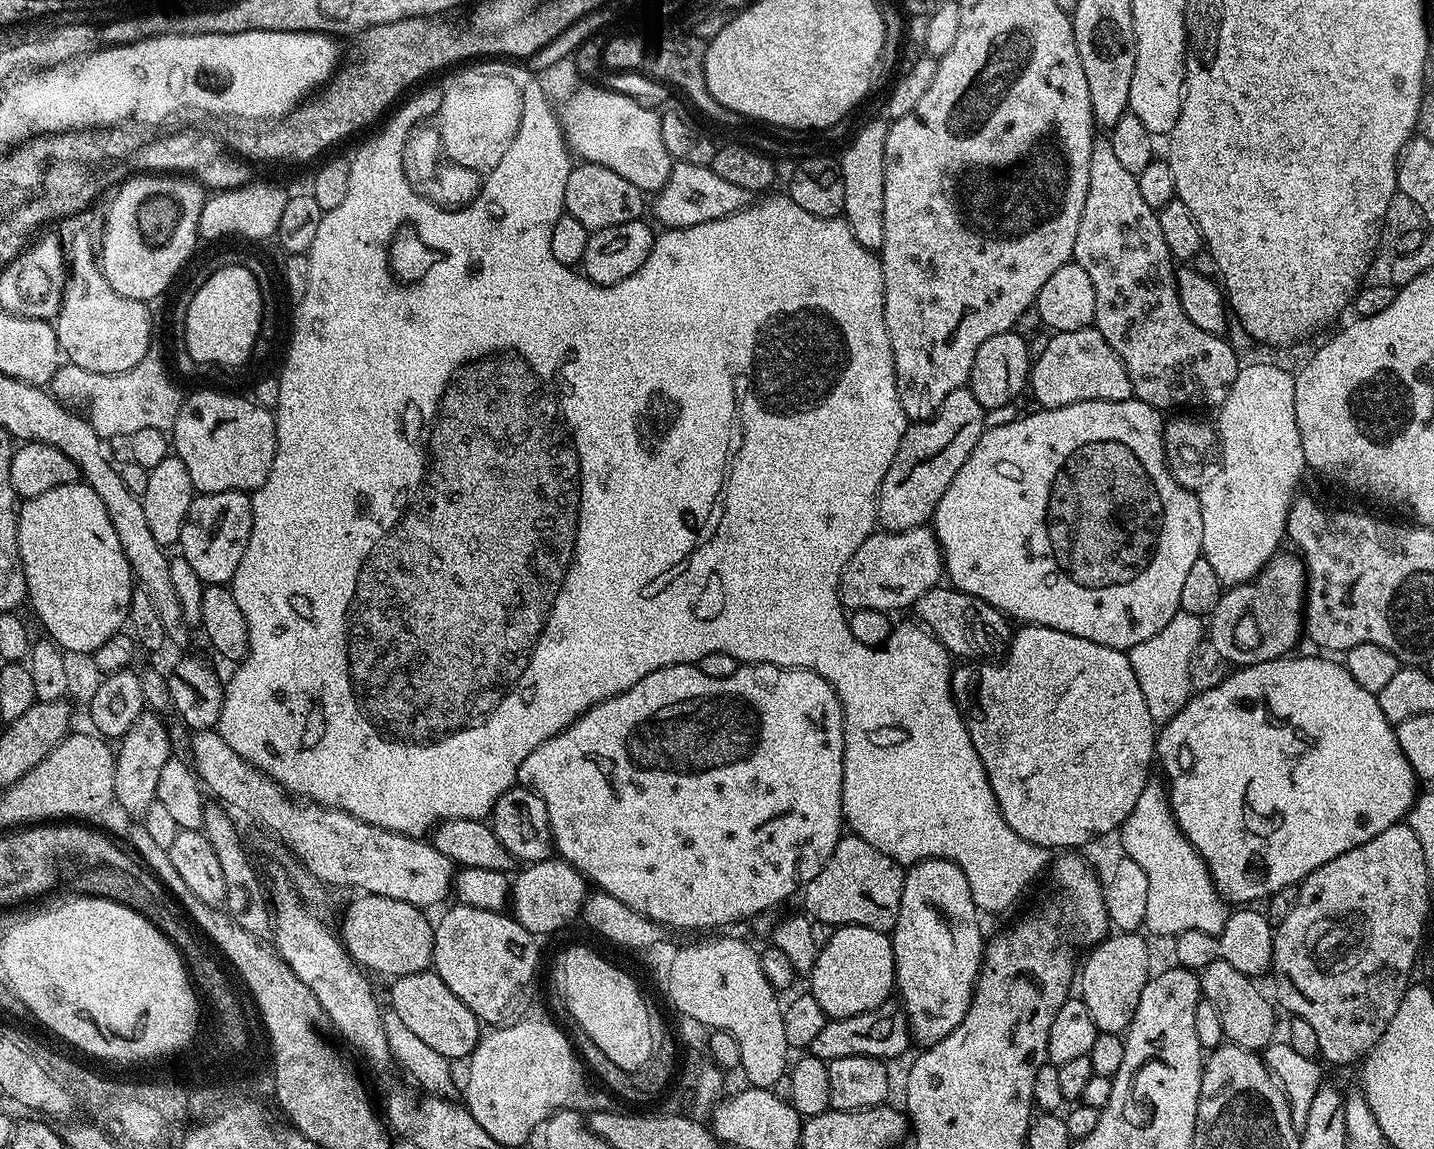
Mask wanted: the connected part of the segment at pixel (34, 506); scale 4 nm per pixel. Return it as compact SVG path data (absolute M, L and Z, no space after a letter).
M67 484L46 490L46 494L27 497L20 506L18 550L22 550L22 566L26 570L28 604L48 631L45 633L65 653L93 654L129 623L134 589L132 567L126 562L126 554L122 554L122 542L118 542L118 534L110 526L110 514L106 514L102 498L94 494L89 484Z

